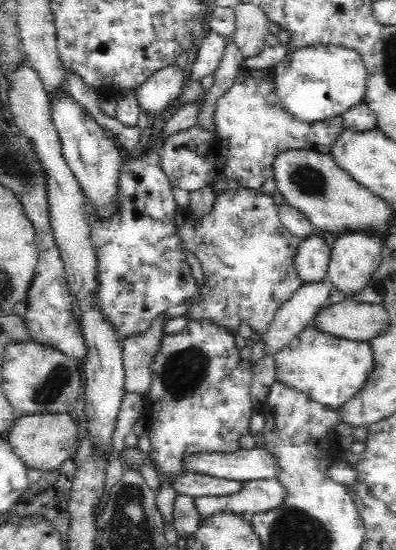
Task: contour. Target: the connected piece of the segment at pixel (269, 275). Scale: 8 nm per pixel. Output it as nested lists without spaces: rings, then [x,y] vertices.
[[[234,185],[218,193],[213,208],[202,218],[185,228],[180,225],[179,237],[184,247],[196,255],[204,274],[197,300],[181,313],[188,322],[205,319],[228,330],[233,336],[238,335],[238,327],[246,323],[256,335],[264,335],[277,309],[303,284],[295,269],[296,252],[302,238],[282,225],[277,205],[273,197],[267,194]]]

